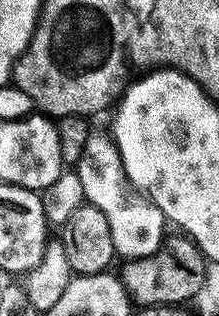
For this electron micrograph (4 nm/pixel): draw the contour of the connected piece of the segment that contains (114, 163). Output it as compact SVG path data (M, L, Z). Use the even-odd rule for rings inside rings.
M100 136L93 137L92 141L86 144L85 159L78 167L85 203L98 208L98 212L106 215L106 221L110 224L110 237L113 238L114 248L121 259L150 257L158 253L164 244L164 213L147 198L134 193L128 184L127 176L124 175L120 153L116 151L115 145L107 145L104 146Z

